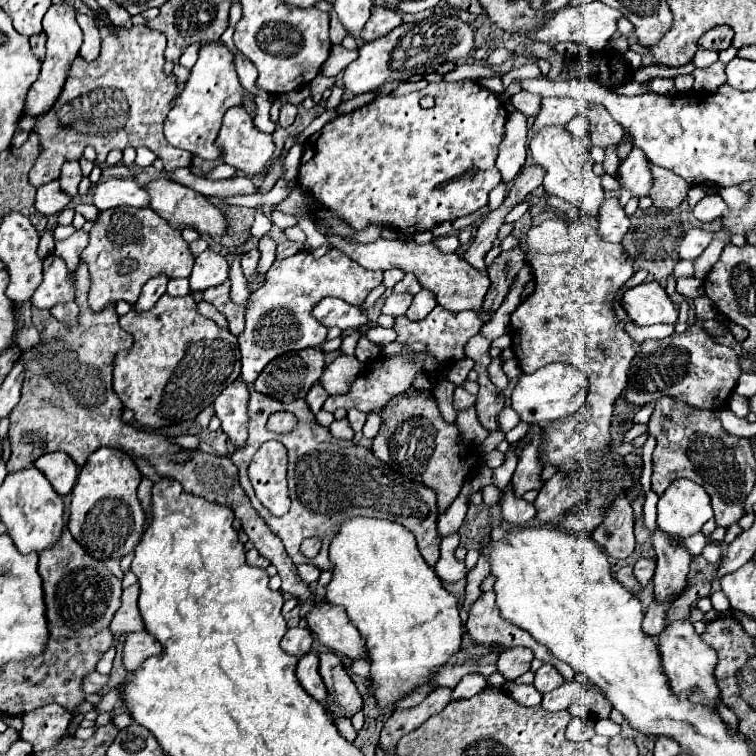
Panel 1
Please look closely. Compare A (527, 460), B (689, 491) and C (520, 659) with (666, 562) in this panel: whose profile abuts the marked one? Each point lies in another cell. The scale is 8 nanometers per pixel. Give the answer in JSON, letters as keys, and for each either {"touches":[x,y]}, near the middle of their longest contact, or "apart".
{"A":"apart","B":{"touches":[666,532]},"C":"apart"}

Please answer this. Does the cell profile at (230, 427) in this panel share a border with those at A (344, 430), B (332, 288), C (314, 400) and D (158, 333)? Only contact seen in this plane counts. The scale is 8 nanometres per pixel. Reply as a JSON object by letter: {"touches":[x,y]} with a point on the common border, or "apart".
{"A":"apart","B":{"touches":[244,382]},"C":"apart","D":{"touches":[224,388]}}

